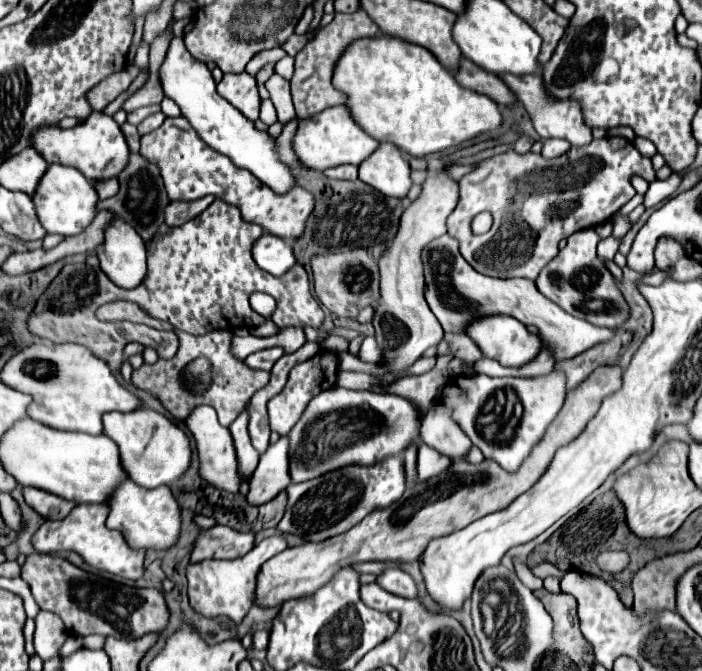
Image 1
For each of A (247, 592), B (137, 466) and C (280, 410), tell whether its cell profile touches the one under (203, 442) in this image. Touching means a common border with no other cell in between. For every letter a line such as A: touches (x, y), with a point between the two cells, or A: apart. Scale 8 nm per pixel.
A: apart
B: touches (188, 435)
C: apart

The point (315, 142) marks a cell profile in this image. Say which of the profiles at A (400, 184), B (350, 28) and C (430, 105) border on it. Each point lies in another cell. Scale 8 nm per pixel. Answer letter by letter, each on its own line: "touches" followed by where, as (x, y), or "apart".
A: touches (368, 155)
B: touches (320, 111)
C: touches (359, 126)

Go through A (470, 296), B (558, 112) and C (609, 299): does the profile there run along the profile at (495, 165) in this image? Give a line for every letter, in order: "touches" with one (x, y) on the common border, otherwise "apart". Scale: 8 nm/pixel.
A: touches (478, 271)
B: touches (582, 146)
C: touches (545, 265)

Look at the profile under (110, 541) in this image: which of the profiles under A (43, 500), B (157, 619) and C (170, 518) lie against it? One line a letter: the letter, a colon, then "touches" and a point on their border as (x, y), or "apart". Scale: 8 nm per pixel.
A: touches (64, 517)
B: touches (49, 552)
C: touches (120, 531)

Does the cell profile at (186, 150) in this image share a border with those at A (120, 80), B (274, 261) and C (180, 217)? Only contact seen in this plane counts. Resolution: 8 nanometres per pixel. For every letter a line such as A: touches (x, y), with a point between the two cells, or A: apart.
A: apart
B: touches (276, 235)
C: touches (194, 200)

